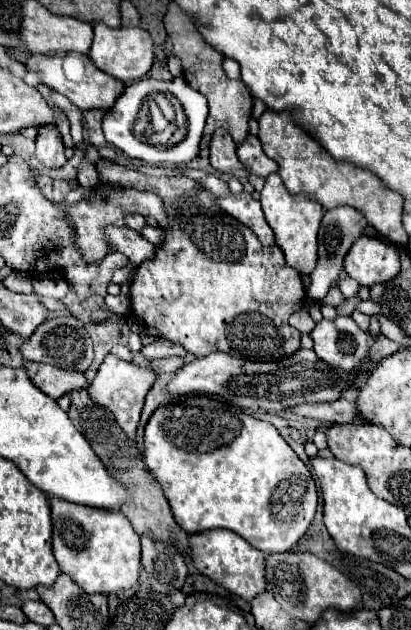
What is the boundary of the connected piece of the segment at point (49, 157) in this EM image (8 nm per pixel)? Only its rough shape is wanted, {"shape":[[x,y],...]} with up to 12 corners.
{"shape":[[57,126],[37,128],[37,158],[49,168],[67,162]]}

